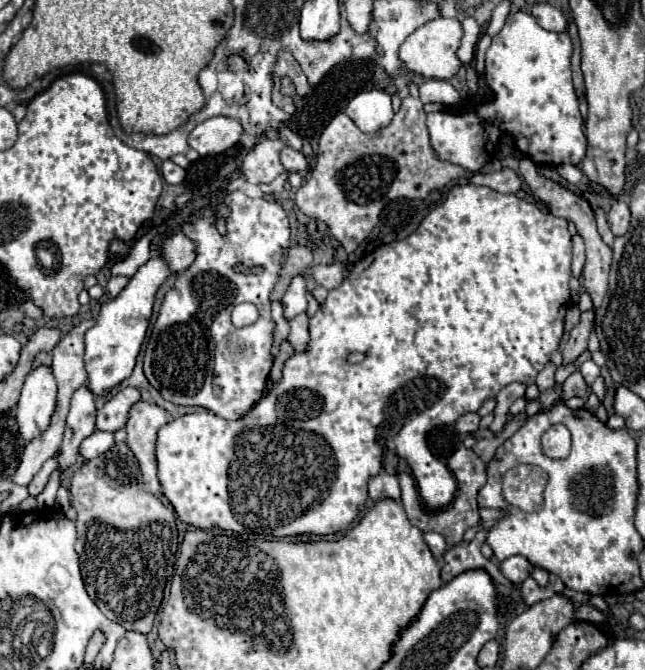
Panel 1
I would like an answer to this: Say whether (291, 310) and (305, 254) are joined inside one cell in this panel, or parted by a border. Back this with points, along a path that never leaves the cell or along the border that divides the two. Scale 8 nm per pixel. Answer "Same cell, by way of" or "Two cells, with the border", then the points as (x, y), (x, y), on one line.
Two cells, with the border (281, 301), (282, 297), (285, 295), (286, 289), (289, 287), (289, 284), (291, 283), (291, 280), (295, 276), (297, 276), (297, 274), (307, 275)

